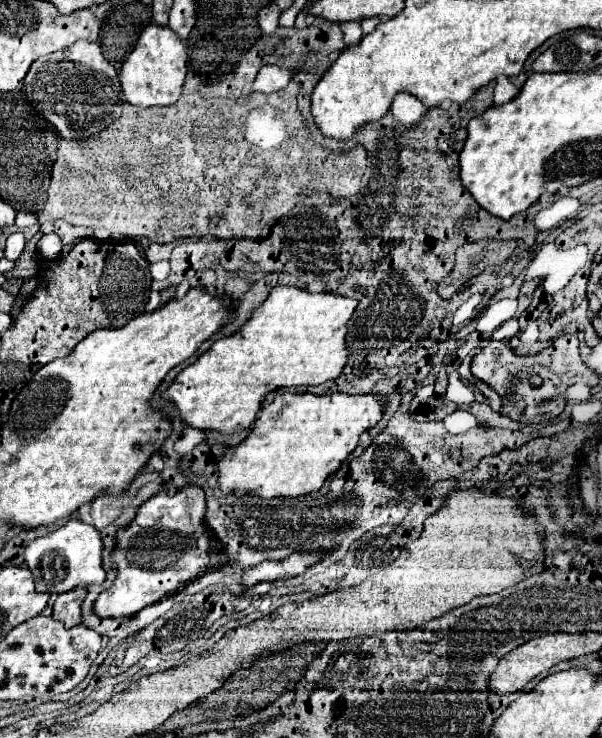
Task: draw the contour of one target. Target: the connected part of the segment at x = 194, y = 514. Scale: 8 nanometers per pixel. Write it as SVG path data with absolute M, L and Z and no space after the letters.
M185 486L175 496L167 496L165 492L159 492L145 500L139 508L135 518L117 532L115 536L115 548L111 552L113 566L117 570L115 582L109 590L101 592L93 604L93 612L99 618L113 618L113 616L133 616L141 608L159 602L163 596L179 592L183 586L187 586L191 580L205 574L209 568L217 568L215 564L215 552L213 542L215 536L205 524L205 494L197 486Z

